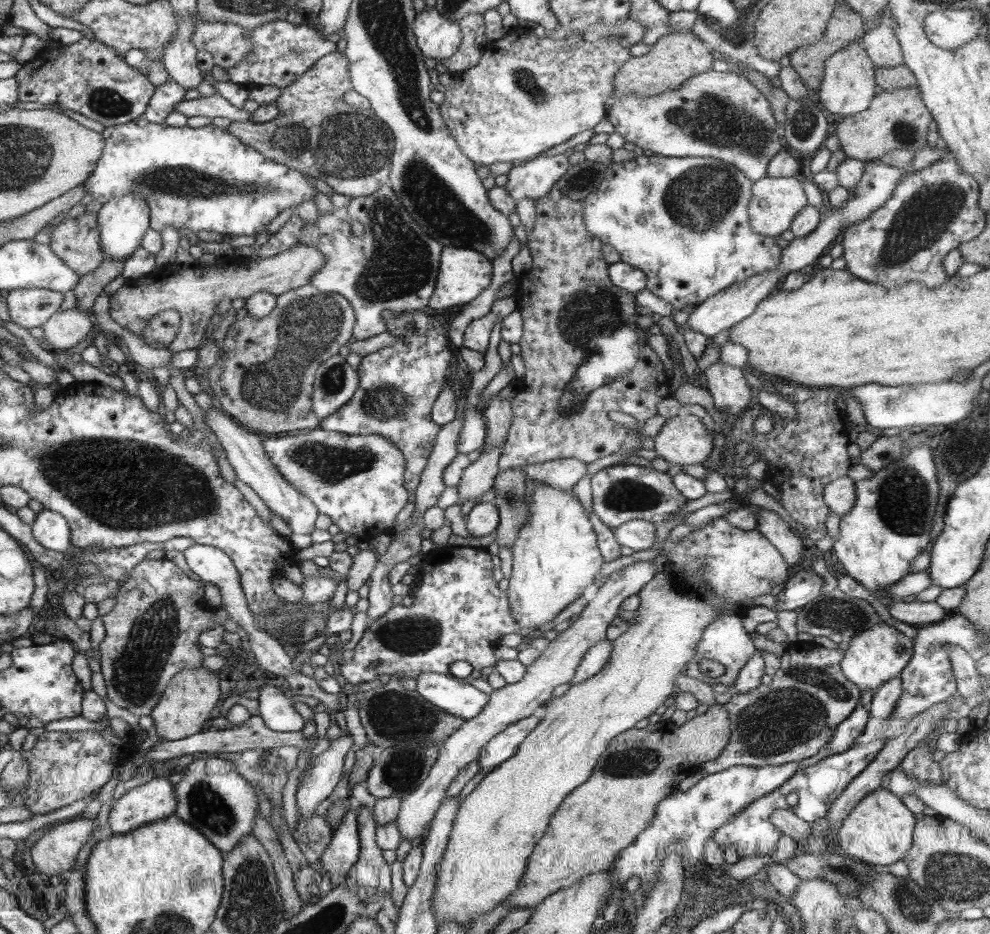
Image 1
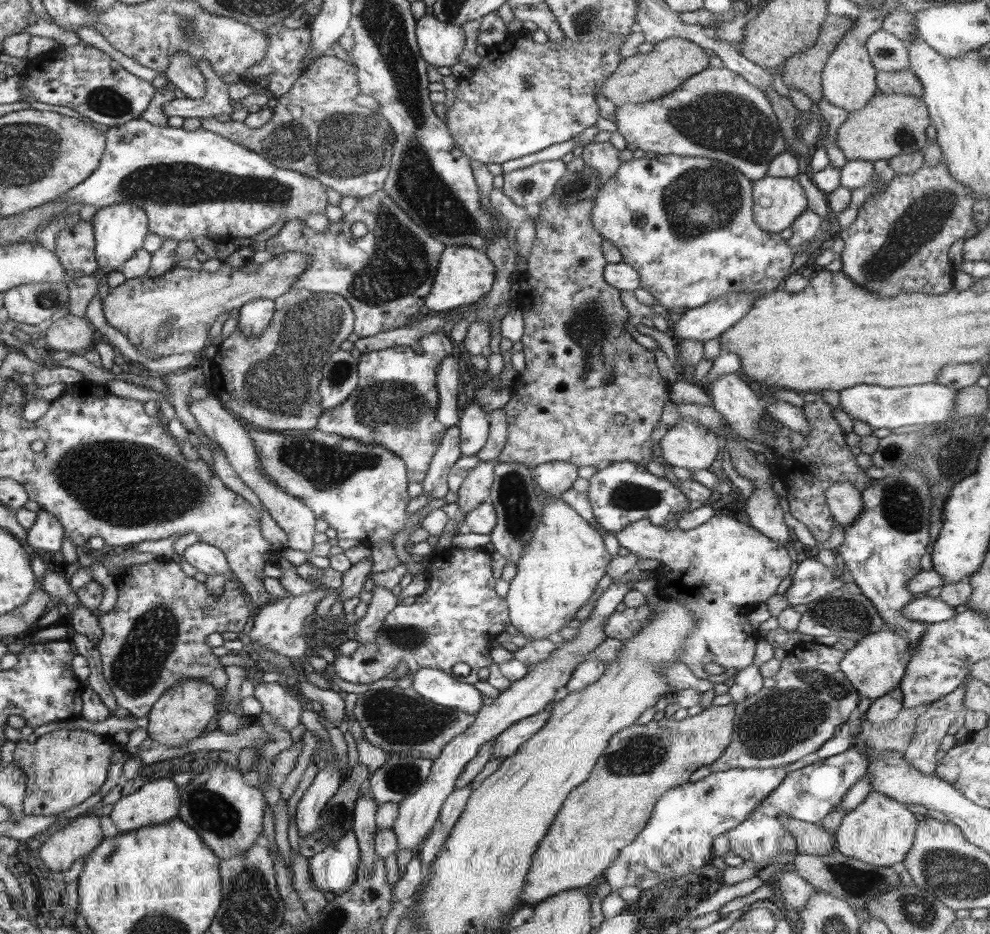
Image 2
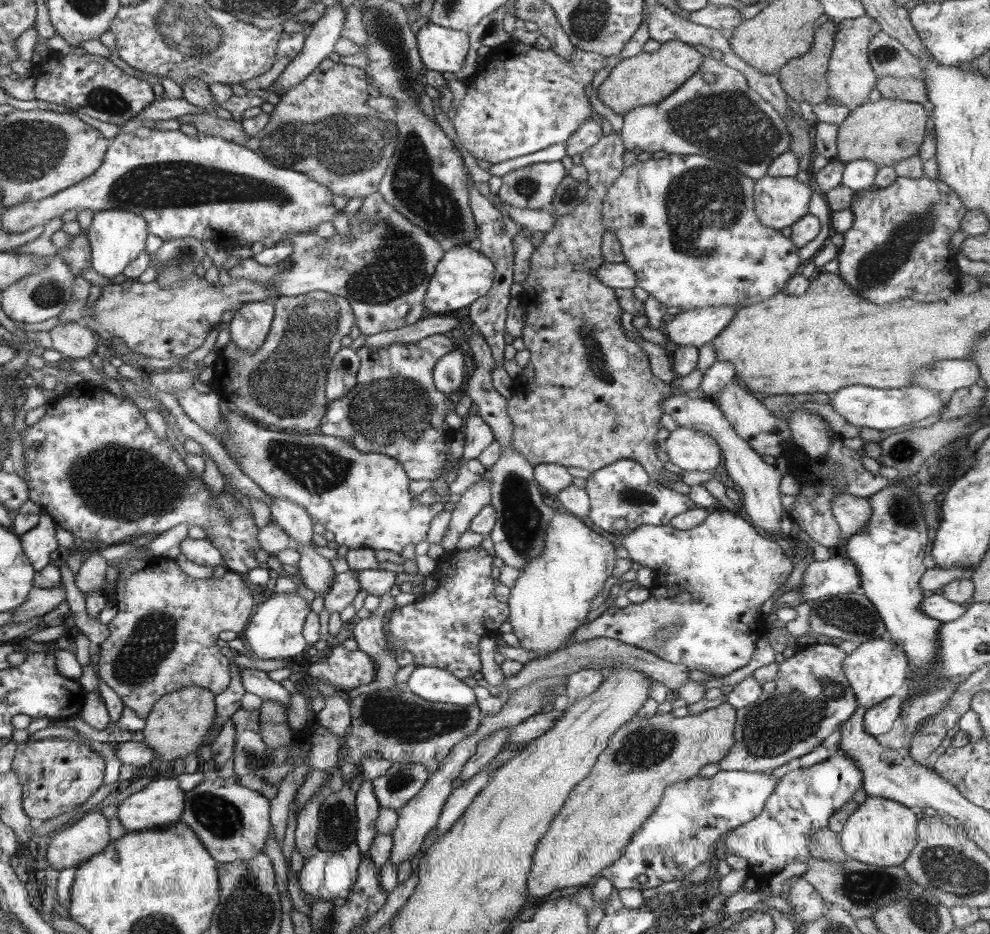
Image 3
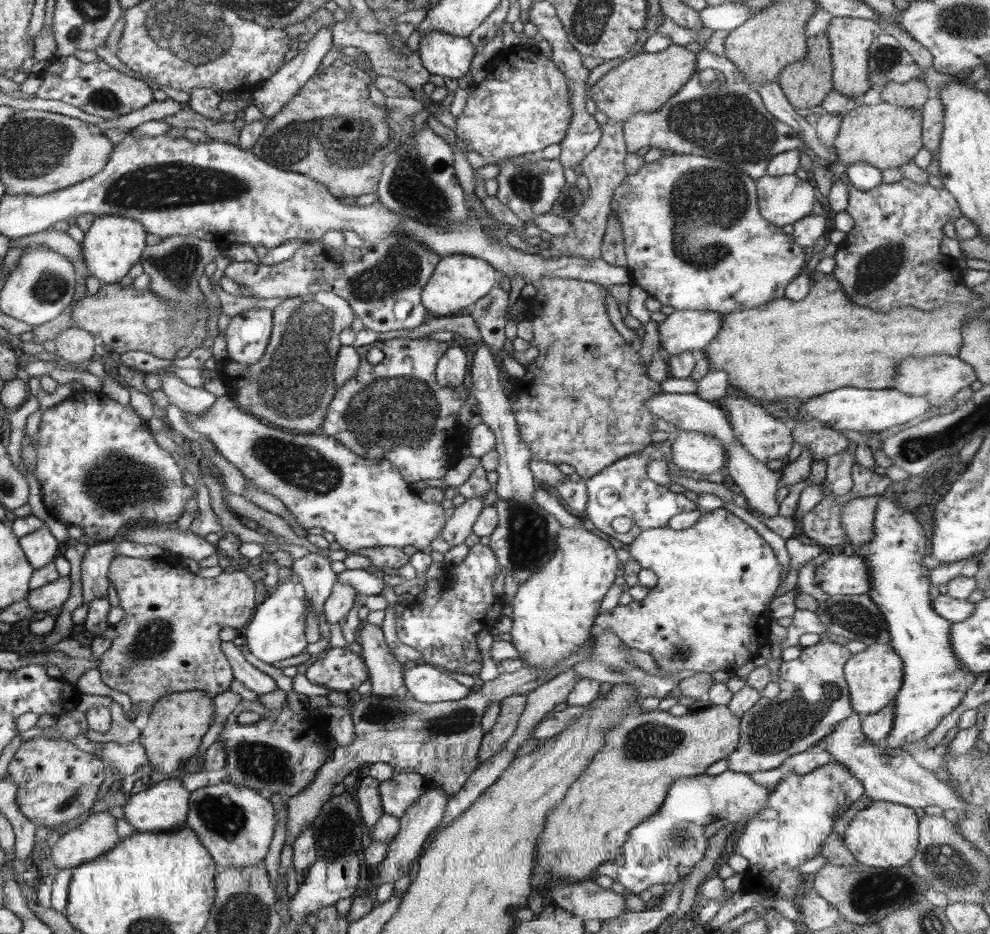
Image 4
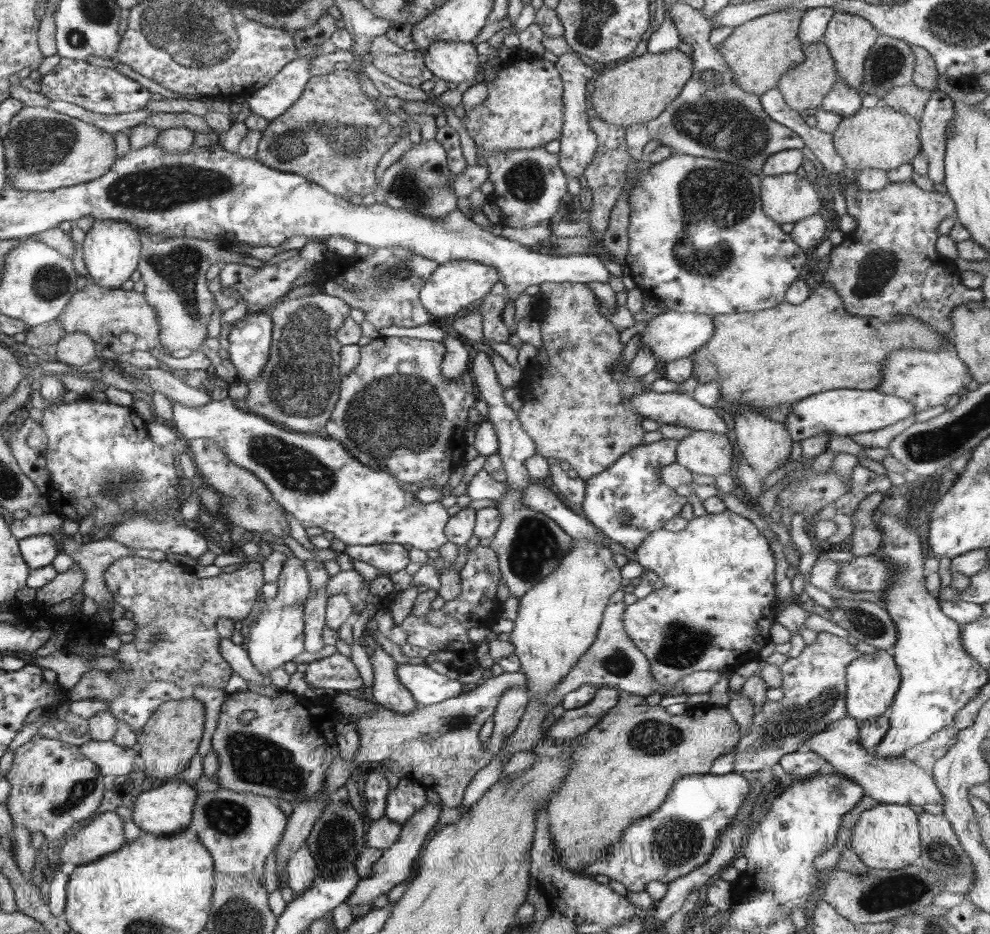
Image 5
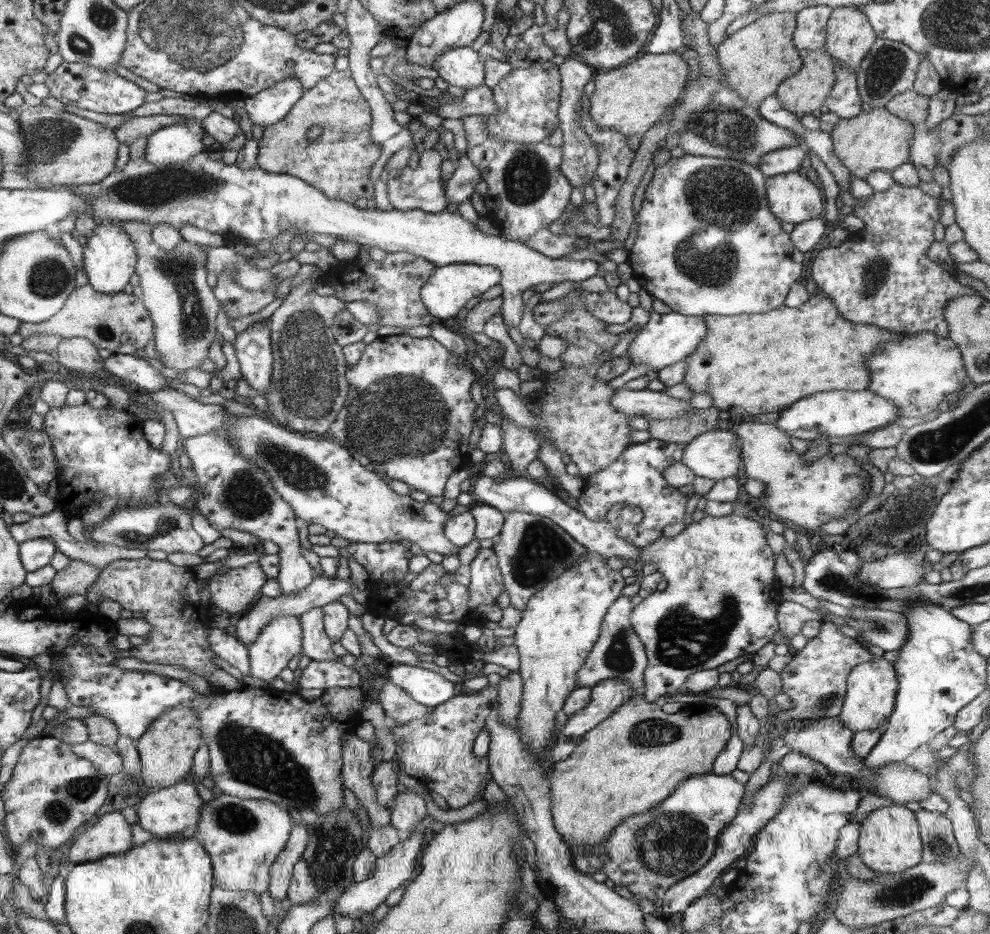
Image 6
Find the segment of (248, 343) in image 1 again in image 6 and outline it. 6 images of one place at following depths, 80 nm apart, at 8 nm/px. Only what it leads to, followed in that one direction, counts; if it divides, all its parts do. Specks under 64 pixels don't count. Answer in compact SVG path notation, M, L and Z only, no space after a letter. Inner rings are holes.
M308 279L292 288L283 304L267 321L272 333L273 380L271 380L271 390L262 394L272 408L272 414L267 414L269 418L272 418L274 422L277 421L283 428L315 437L321 437L325 432L330 432L350 392L344 348L337 343L331 329L336 312L346 308L346 300L332 293L322 296L322 292L318 292L320 282L318 279Z

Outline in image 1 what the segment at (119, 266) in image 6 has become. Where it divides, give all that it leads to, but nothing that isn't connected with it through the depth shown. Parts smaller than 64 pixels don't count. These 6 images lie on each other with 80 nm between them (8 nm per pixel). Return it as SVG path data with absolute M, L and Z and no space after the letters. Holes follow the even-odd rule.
M135 194L110 199L106 204L103 204L97 212L97 220L101 229L101 242L105 259L128 259L132 252L136 252L140 242L144 239L144 234L150 228L150 214L151 209L149 208L148 200L144 200L141 196L136 196Z

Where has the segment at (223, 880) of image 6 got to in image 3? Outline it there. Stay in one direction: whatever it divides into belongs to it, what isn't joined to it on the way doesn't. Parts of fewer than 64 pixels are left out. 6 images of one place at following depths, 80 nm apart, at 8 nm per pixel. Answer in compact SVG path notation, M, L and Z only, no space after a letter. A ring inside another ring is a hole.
M238 778L207 779L185 792L182 822L200 837L219 864L256 858L265 850L271 831L270 799L262 793L240 785Z

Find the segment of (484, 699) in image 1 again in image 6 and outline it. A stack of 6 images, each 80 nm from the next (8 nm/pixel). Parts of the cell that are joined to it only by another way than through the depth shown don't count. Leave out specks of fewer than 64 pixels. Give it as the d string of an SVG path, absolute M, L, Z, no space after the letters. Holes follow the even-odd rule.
M390 663L385 671L394 686L399 686L416 702L427 707L444 704L460 691L452 681L432 671L432 667L428 665Z

